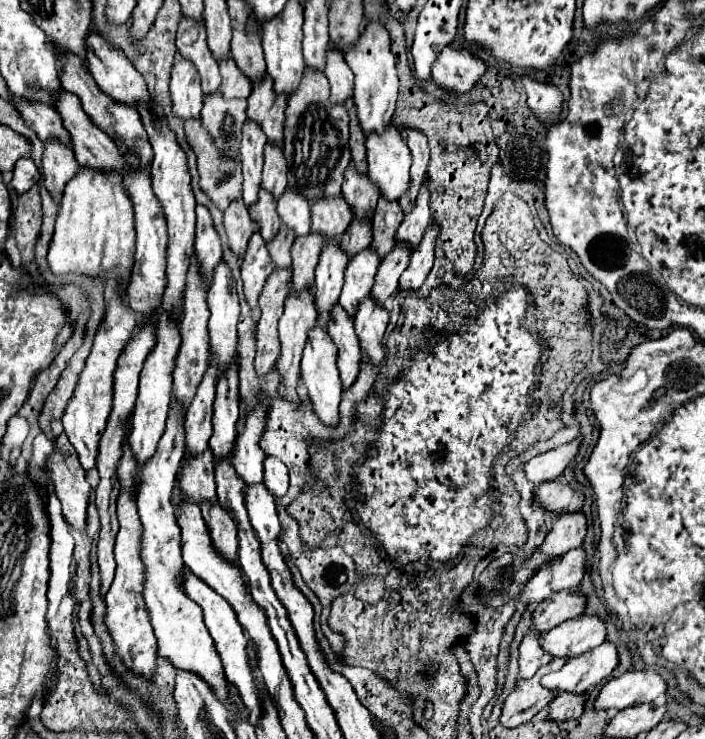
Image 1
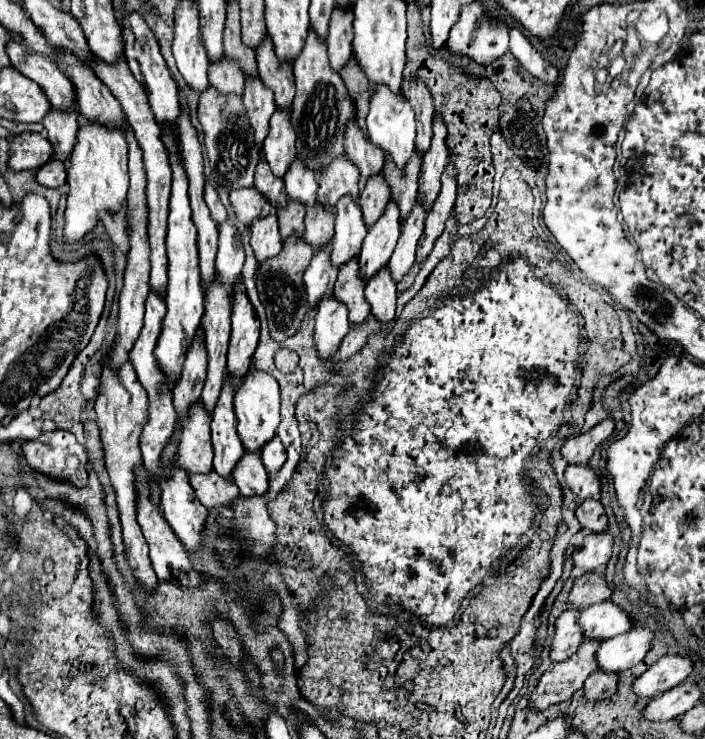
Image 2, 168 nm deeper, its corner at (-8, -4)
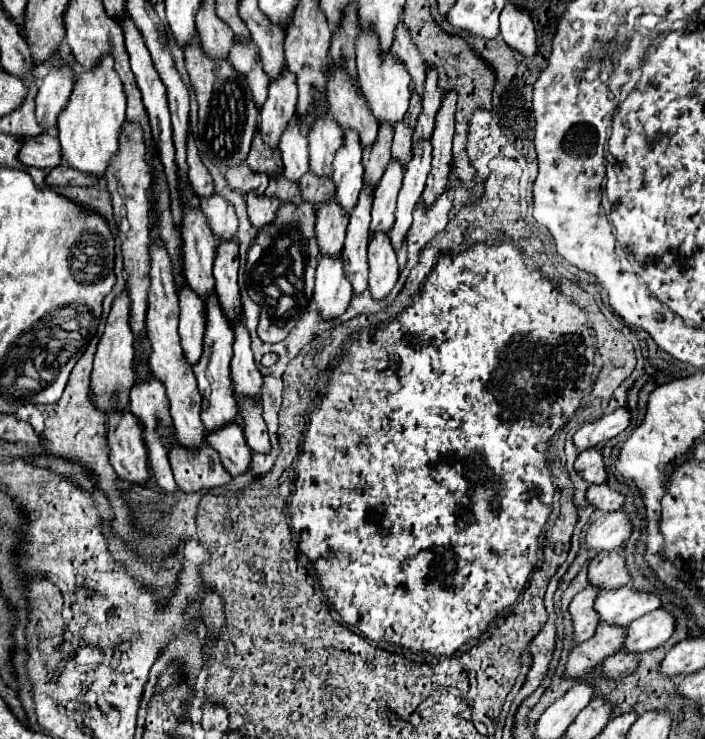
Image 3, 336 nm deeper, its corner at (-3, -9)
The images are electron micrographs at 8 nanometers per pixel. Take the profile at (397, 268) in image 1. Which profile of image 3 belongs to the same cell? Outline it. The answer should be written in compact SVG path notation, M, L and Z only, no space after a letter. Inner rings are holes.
M420 140L420 142L412 144L412 160L406 164L402 188L398 194L396 222L390 230L390 238L392 238L394 248L400 248L406 232L410 230L412 210L424 192L426 178L430 172L430 152L432 152L430 140Z

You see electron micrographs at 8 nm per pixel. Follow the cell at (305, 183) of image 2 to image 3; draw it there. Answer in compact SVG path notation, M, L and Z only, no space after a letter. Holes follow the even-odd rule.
M292 120L292 124L282 132L278 148L284 160L284 174L286 178L298 182L304 172L308 172L308 142L306 136L300 132L300 122Z

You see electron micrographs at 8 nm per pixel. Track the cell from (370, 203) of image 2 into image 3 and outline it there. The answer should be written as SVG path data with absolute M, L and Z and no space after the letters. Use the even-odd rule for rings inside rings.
M388 122L380 124L378 138L372 146L364 148L364 180L372 186L378 184L378 178L382 178L382 170L386 170L386 164L390 162L390 146L392 146L392 126Z

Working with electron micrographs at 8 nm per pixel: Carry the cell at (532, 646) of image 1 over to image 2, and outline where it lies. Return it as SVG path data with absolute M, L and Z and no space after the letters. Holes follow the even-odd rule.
M567 609L557 617L555 635L549 651L551 663L567 661L579 649L583 641L583 633L579 633L579 625L575 625L577 617L579 617L577 609Z

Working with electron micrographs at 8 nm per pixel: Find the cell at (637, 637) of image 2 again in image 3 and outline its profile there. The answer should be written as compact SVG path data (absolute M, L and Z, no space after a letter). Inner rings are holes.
M656 608L628 626L624 648L634 652L658 648L674 634L674 628L676 616L672 612L666 612L664 608Z

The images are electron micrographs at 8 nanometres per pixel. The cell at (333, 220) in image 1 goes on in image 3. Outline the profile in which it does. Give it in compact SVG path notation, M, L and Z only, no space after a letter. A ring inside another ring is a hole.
M324 114L312 122L308 132L308 150L310 168L314 174L332 174L332 160L338 146L342 144L342 134L342 128L330 114Z

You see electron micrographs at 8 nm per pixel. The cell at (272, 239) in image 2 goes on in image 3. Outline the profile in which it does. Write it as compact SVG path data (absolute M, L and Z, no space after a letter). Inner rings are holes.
M250 190L246 194L246 202L248 202L248 216L250 216L250 222L256 230L260 230L262 226L270 224L274 220L274 214L280 206L280 200L278 198L268 198L266 194L256 194L254 190Z

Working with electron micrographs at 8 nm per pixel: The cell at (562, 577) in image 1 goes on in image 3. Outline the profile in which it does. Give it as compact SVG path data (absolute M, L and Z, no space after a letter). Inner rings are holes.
M614 510L598 516L586 534L586 544L598 550L616 550L620 548L632 534L632 522L628 520L626 512Z

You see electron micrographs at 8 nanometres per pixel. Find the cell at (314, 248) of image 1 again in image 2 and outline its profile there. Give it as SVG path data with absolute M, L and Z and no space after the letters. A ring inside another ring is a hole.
M315 205L313 209L307 209L307 217L305 217L305 241L315 249L323 249L323 245L327 245L333 237L333 221L335 215L327 213L327 209L323 209L321 205Z

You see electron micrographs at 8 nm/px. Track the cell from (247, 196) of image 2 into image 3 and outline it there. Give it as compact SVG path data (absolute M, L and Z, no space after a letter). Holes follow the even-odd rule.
M240 162L238 166L230 166L226 172L226 180L230 182L232 188L242 190L242 194L246 194L250 188L258 190L258 194L264 194L268 186L268 176L264 172L262 174L252 172L246 162Z

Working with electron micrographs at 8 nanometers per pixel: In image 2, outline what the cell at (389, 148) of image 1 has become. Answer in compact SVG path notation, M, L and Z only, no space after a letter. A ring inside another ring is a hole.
M383 87L373 89L371 111L367 115L367 129L371 143L377 145L385 153L385 157L393 159L399 169L409 163L411 155L415 153L415 113L403 95L395 95Z

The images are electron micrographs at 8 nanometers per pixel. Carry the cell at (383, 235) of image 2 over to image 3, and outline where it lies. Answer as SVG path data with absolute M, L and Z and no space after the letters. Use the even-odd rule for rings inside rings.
M390 160L374 192L370 232L388 232L390 226L394 224L396 196L400 190L402 176L404 176L404 166L398 160Z

